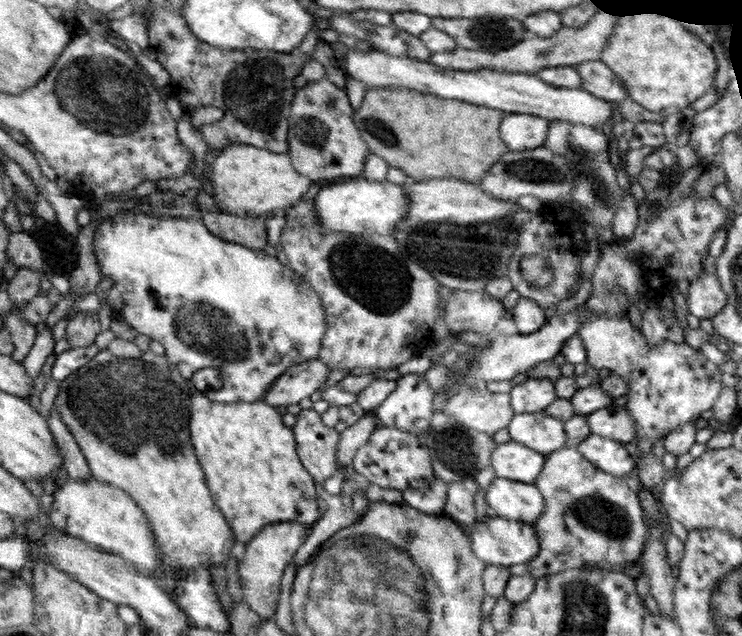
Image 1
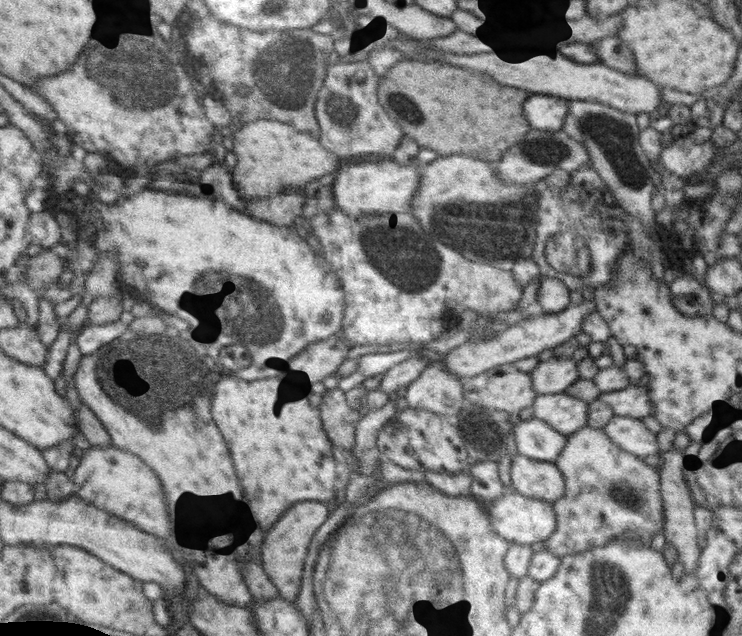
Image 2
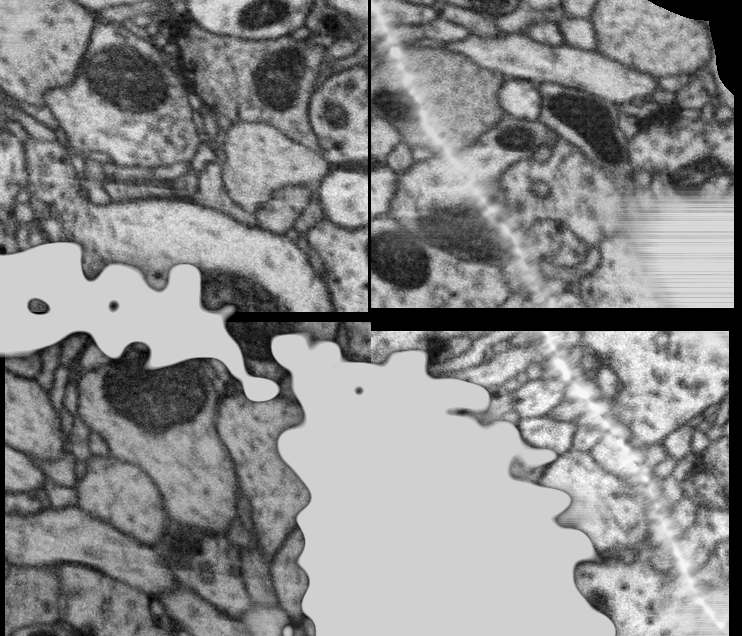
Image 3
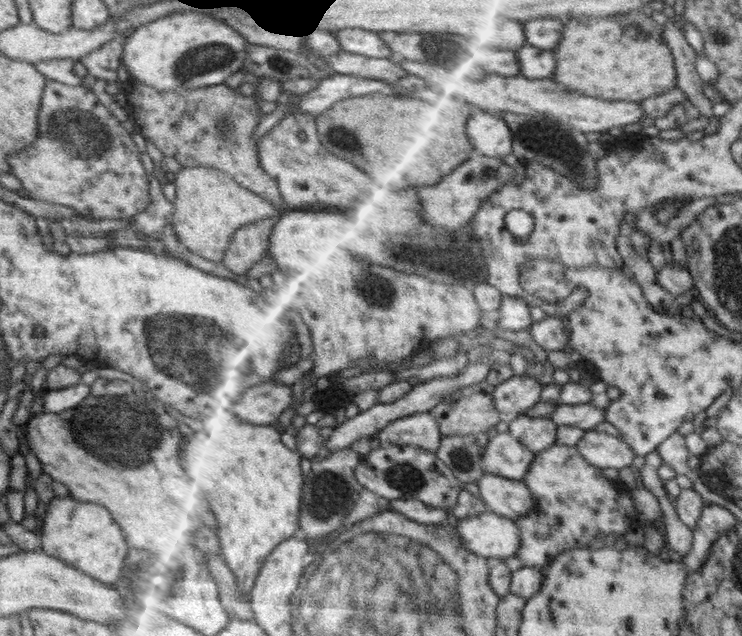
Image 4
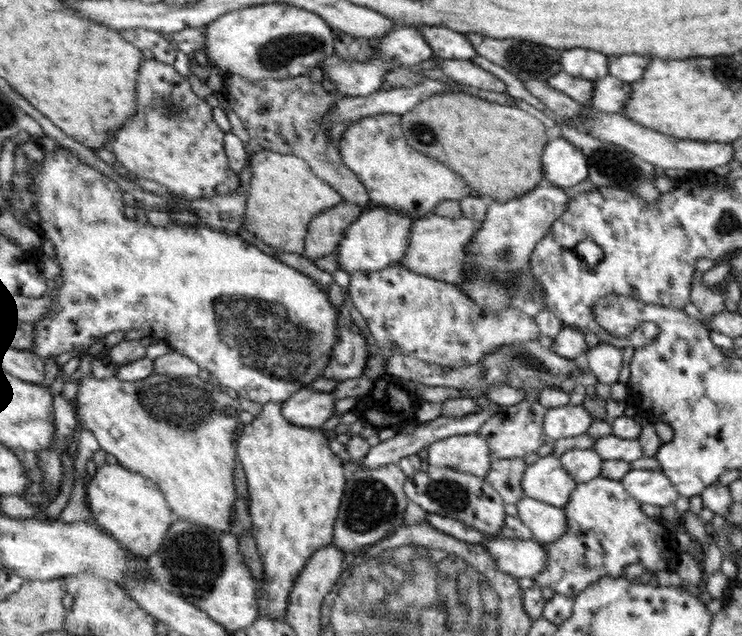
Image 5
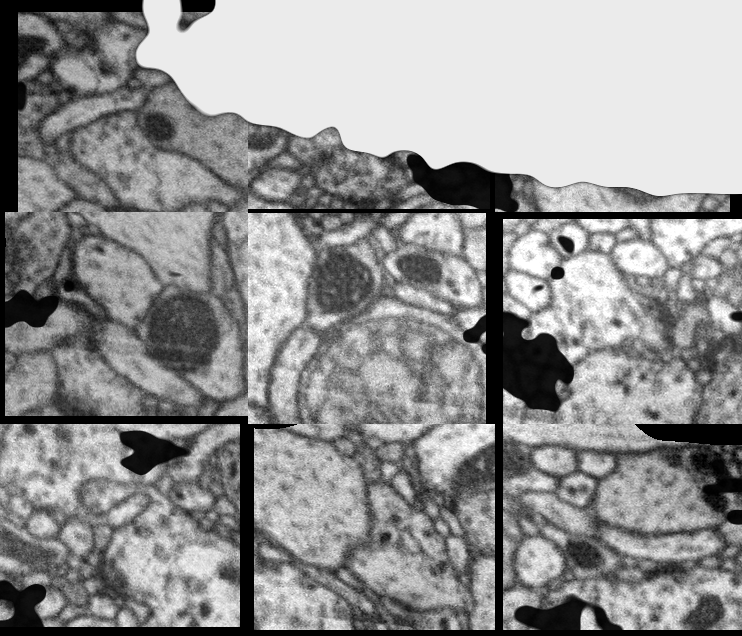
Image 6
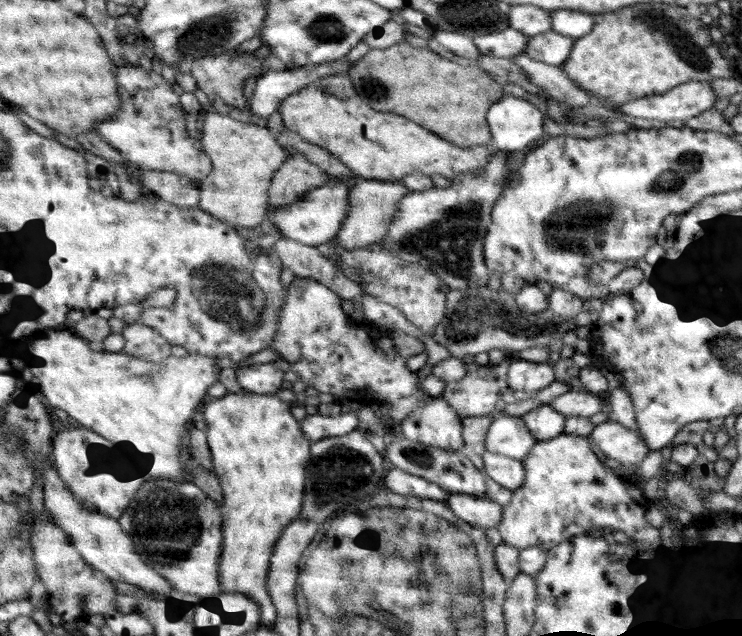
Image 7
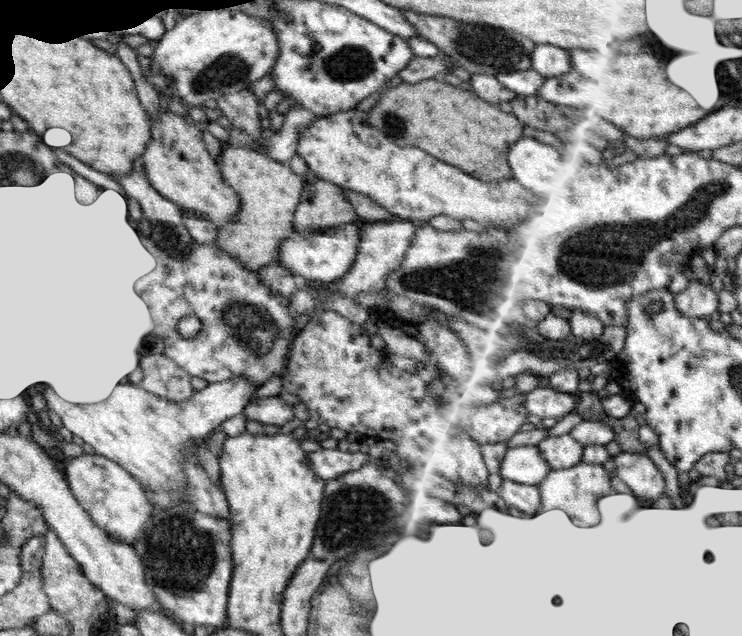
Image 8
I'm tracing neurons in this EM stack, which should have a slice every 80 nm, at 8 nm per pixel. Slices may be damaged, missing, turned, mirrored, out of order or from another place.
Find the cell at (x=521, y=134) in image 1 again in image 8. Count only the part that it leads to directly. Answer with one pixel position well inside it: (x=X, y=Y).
(x=540, y=168)

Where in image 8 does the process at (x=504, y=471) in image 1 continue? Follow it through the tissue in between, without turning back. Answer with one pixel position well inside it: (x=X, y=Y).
(x=525, y=465)

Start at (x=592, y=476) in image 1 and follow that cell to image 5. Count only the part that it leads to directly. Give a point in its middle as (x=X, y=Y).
(x=608, y=532)

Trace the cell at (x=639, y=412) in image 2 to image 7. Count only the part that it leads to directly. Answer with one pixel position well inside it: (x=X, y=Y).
(x=572, y=404)

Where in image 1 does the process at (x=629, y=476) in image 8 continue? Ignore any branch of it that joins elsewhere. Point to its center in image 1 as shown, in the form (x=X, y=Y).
(x=605, y=453)

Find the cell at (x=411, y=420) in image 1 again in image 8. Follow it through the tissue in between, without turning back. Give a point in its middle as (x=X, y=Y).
(x=460, y=463)

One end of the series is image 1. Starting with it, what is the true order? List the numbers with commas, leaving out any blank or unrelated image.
1, 2, 3, 4, 5, 6, 7, 8

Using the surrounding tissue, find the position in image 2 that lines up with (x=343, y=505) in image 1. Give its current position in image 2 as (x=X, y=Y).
(x=369, y=483)

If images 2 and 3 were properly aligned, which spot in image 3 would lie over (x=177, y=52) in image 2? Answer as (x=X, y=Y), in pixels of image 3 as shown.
(x=172, y=59)

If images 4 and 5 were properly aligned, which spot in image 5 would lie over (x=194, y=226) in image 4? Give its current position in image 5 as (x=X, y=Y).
(x=273, y=211)

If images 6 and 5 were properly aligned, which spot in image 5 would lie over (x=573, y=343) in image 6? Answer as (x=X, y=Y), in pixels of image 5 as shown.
(x=578, y=570)

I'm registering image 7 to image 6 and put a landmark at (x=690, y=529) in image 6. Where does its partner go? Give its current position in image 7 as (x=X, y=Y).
(x=671, y=88)

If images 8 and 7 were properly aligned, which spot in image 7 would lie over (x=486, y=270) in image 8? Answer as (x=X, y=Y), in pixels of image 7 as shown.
(x=463, y=231)

